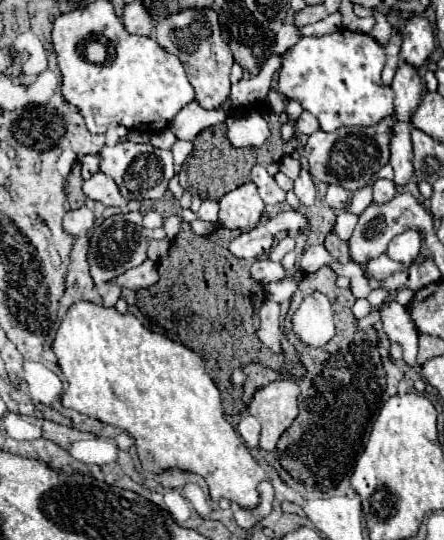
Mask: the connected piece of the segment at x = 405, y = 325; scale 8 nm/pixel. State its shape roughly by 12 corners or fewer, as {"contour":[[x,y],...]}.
{"contour":[[381,306],[387,338],[403,348],[405,364],[417,366],[417,338],[405,306]]}

